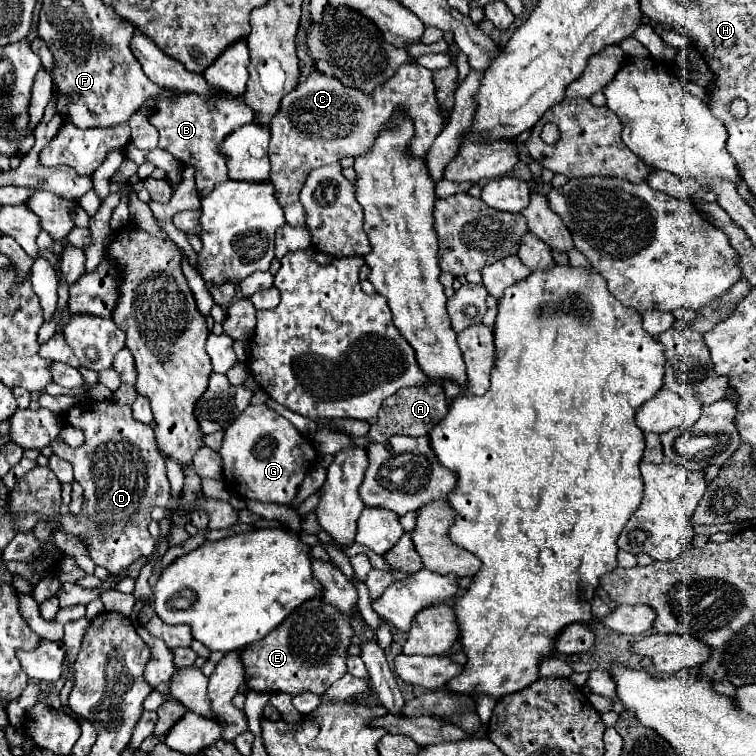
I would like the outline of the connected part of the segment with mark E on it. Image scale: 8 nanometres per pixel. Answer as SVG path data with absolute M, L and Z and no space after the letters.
M314 598L290 614L266 638L240 650L246 670L246 684L258 692L288 692L290 696L302 692L324 694L332 682L346 674L346 648L354 636L348 618L336 608Z

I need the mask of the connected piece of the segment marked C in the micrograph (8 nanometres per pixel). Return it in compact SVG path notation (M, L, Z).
M418 62L402 64L390 80L376 86L370 94L346 86L334 76L314 72L306 82L298 84L282 98L278 112L270 122L272 140L268 154L272 162L270 180L276 186L278 202L284 208L290 226L306 226L306 210L298 196L310 170L338 164L348 156L366 154L366 150L374 146L374 138L394 120L396 110L414 122L414 138L410 140L408 154L412 158L426 156L448 118L436 100L432 70Z

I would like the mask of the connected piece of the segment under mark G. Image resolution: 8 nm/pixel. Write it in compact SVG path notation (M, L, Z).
M250 404L226 430L220 456L230 492L248 500L290 504L298 496L298 488L316 462L318 452L312 440L300 434L286 418L266 404Z

